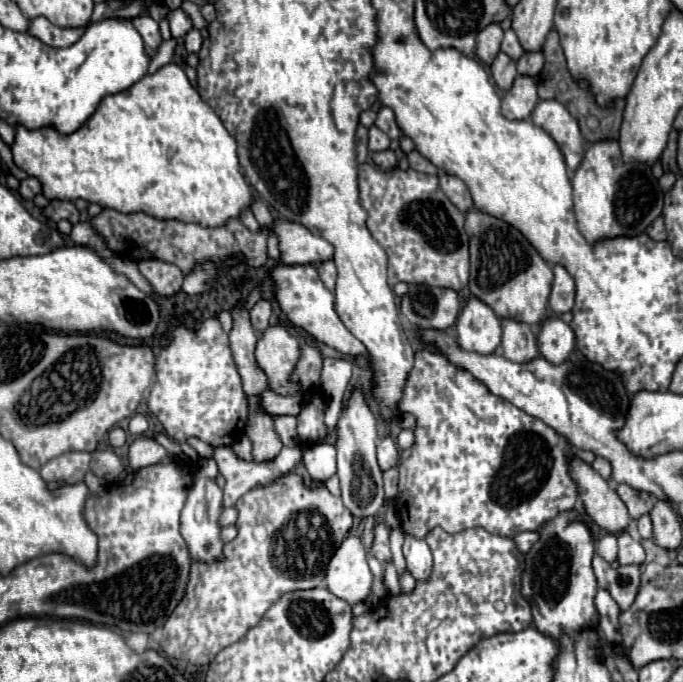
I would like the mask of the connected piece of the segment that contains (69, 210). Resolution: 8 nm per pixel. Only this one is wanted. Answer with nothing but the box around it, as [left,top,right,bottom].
[43,200,79,222]

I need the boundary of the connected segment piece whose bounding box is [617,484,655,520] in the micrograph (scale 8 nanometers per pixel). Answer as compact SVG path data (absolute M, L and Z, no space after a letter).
M621 484L621 486L617 488L617 494L619 494L619 498L625 502L625 506L627 506L627 510L629 510L629 516L635 518L635 520L641 518L641 516L645 516L645 514L649 514L651 508L653 508L653 502L655 502L655 498L651 500L649 494L645 494L645 492L635 492L633 488L629 488L629 486L625 486L625 484Z

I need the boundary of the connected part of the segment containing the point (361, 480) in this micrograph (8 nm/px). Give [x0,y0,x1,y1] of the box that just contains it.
[337,390,385,518]

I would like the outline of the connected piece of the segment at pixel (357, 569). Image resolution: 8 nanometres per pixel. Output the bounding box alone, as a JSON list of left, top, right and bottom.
[327,536,373,604]

